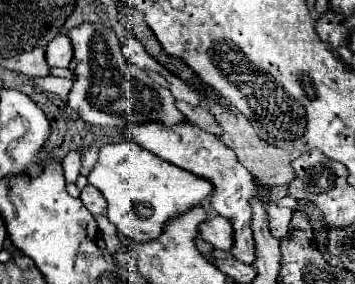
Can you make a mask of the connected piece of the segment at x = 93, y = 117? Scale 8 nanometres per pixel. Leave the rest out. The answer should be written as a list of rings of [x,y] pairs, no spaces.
[[[82,23],[70,29],[68,37],[74,47],[74,59],[70,63],[70,69],[74,71],[74,85],[68,95],[68,107],[76,111],[82,121],[118,129],[128,123],[144,121],[162,121],[164,125],[184,121],[182,113],[174,107],[172,93],[124,59],[120,41],[112,29],[102,23]]]

